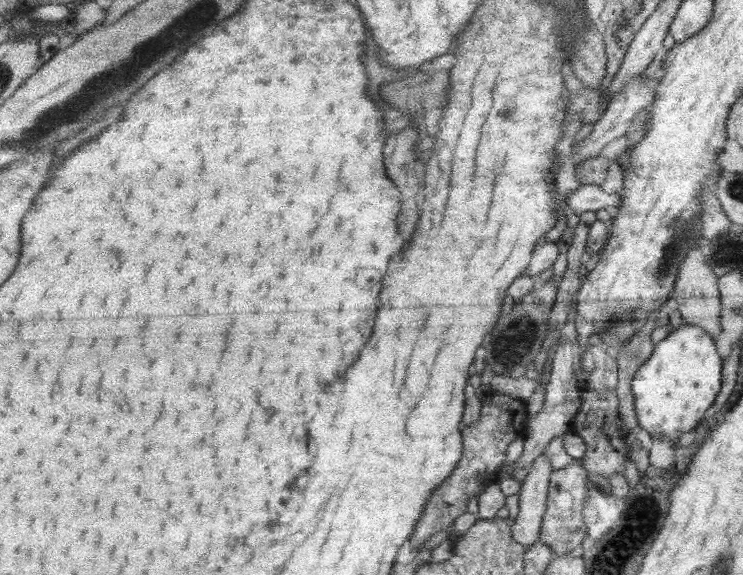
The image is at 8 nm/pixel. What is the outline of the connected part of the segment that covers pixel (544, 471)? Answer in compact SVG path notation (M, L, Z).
M543 454L524 480L520 495L520 513L516 518L513 535L527 549L541 539L554 471L551 458Z

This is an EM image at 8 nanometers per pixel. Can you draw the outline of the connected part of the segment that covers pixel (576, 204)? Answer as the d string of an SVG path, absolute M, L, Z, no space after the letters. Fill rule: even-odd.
M589 184L580 187L566 200L573 211L580 218L588 212L598 212L608 206L620 207L620 194L610 193L599 184Z

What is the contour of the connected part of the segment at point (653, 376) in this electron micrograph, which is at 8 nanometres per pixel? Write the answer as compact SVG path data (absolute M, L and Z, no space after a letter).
M695 324L678 327L661 342L654 345L650 358L633 374L631 391L635 398L635 413L642 430L650 436L665 436L670 442L678 443L681 434L694 431L705 412L712 406L721 389L721 368L723 361L718 355L715 341Z

